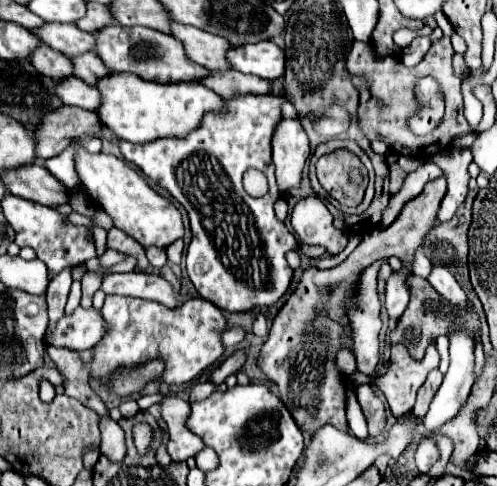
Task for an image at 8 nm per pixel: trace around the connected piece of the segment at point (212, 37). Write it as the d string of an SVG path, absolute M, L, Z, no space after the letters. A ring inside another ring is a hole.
M172 22L172 36L184 44L184 54L208 68L208 70L226 70L230 68L224 60L224 52L230 48L226 38L220 38L216 34L208 34L196 26L184 26L178 22Z

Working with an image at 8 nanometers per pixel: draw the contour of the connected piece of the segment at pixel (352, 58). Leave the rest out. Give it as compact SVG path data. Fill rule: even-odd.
M444 36L432 44L432 48L426 52L426 56L422 58L420 64L410 68L410 66L402 64L400 56L378 56L368 42L354 42L354 46L348 54L348 60L346 60L348 72L364 72L364 76L368 78L368 84L370 84L370 92L372 92L372 98L366 102L366 106L360 104L360 108L358 108L358 122L360 122L360 128L366 134L366 138L382 140L392 150L398 150L400 154L424 158L424 156L432 156L436 152L450 148L450 142L458 132L470 130L470 126L464 118L464 108L462 108L462 92L460 92L462 80L452 74L452 54L454 54L454 50L452 50L450 38ZM422 76L436 78L442 84L444 96L448 98L442 124L424 138L410 134L410 130L406 128L406 118L416 108L414 82Z

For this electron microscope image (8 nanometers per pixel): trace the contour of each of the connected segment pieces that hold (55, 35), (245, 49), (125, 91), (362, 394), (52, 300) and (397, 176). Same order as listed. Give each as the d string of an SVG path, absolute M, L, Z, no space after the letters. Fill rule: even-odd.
M54 22L54 24L44 24L32 32L40 38L40 42L48 44L50 48L66 56L76 56L92 50L92 34L78 30L74 24Z
M272 40L234 46L226 52L226 60L232 68L244 74L254 74L266 80L278 80L284 76L284 52Z
M112 72L100 78L96 88L102 98L96 110L100 122L118 138L140 144L166 136L184 136L188 130L194 130L200 124L204 112L224 106L224 100L200 82L156 84L130 72Z
M362 384L354 386L354 392L356 392L356 398L366 416L370 438L382 434L384 426L386 426L386 412L384 412L384 404L380 402L380 398L376 398L376 394L372 392L370 386L362 386Z
M64 268L60 274L56 274L56 276L50 280L48 294L46 294L49 316L47 330L54 328L56 320L62 318L62 314L64 314L64 306L66 306L66 300L68 300L70 286L72 286L72 274L70 274L68 268Z
M392 164L390 166L390 194L396 194L400 190L402 182L404 182L404 174L402 174L400 166L398 164Z

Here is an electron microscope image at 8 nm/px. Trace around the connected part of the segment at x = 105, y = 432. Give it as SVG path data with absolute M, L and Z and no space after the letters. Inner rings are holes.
M100 416L100 432L102 432L102 440L100 440L102 454L106 454L112 460L124 458L126 446L124 446L122 428L110 416Z

